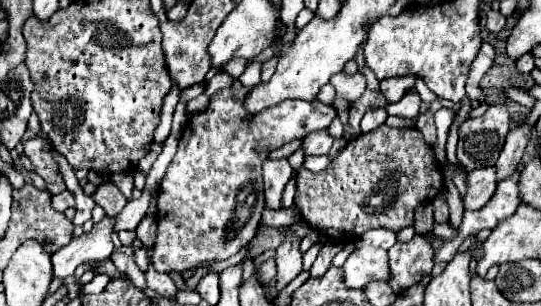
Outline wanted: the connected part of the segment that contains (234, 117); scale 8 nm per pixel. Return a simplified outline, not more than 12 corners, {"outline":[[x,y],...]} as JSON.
{"outline":[[221,89],[159,185],[151,263],[239,253],[273,149],[331,125],[321,101],[245,111]]}

